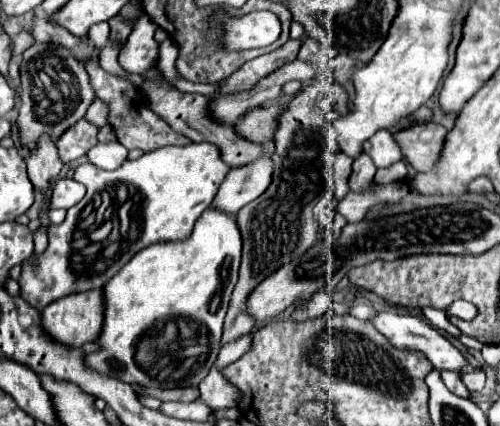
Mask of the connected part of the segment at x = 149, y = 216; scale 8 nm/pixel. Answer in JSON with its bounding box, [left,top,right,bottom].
[18,143,230,311]

